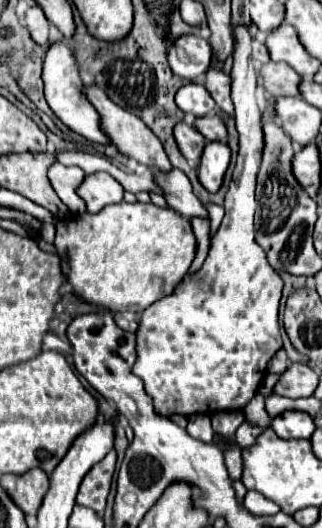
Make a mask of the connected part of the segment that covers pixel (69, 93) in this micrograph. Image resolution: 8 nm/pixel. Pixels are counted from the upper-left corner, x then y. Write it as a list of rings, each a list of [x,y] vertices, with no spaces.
[[[56,41],[54,45],[50,45],[50,49],[46,53],[46,59],[44,59],[44,91],[46,91],[46,101],[48,101],[50,109],[56,113],[56,117],[66,127],[70,127],[72,131],[76,131],[78,135],[86,137],[92,143],[102,143],[102,145],[110,143],[108,135],[100,127],[98,111],[84,97],[82,81],[80,81],[78,67],[76,67],[76,59],[74,59],[70,49],[62,41]]]

